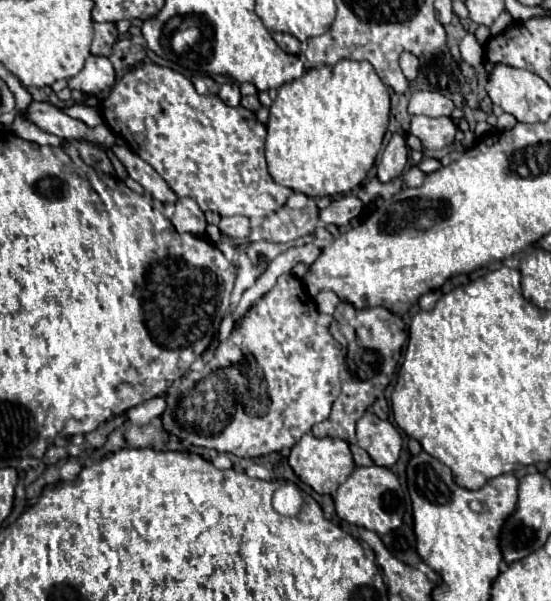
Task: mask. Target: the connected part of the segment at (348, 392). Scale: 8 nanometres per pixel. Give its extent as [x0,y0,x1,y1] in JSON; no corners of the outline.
[312,303,408,443]

